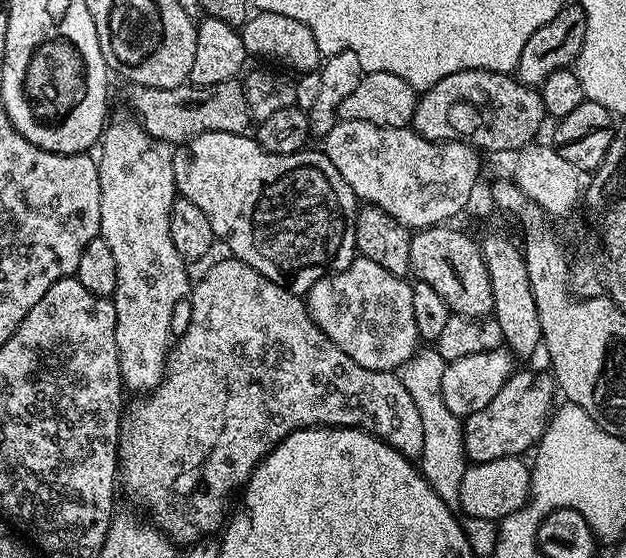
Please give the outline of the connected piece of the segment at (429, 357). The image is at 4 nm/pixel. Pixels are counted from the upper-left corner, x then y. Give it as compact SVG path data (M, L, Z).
M419 349L404 365L398 367L398 379L408 388L408 396L412 396L417 410L420 412L420 424L424 428L424 448L420 459L422 475L428 484L451 508L458 506L460 496L460 480L464 480L464 472L468 459L464 452L464 436L462 435L463 419L458 418L444 404L444 396L440 392L440 380L444 380L446 361L433 349Z

